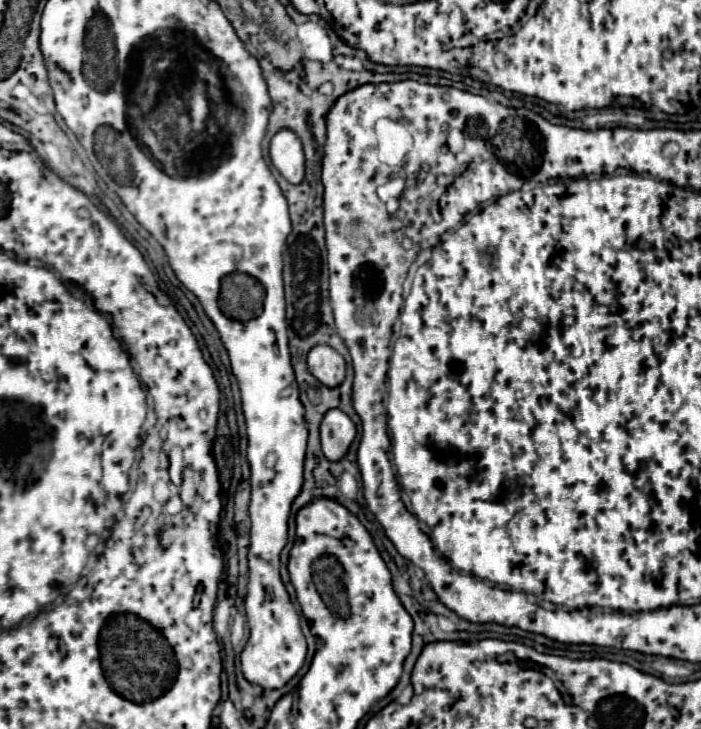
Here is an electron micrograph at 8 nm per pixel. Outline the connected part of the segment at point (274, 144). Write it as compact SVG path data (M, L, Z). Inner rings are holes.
M280 129L270 141L270 159L280 175L290 183L304 179L302 143L290 129Z

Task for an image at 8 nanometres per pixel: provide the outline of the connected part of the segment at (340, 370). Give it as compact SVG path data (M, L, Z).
M316 345L308 353L310 373L326 387L338 387L344 379L346 363L344 357L330 345Z

